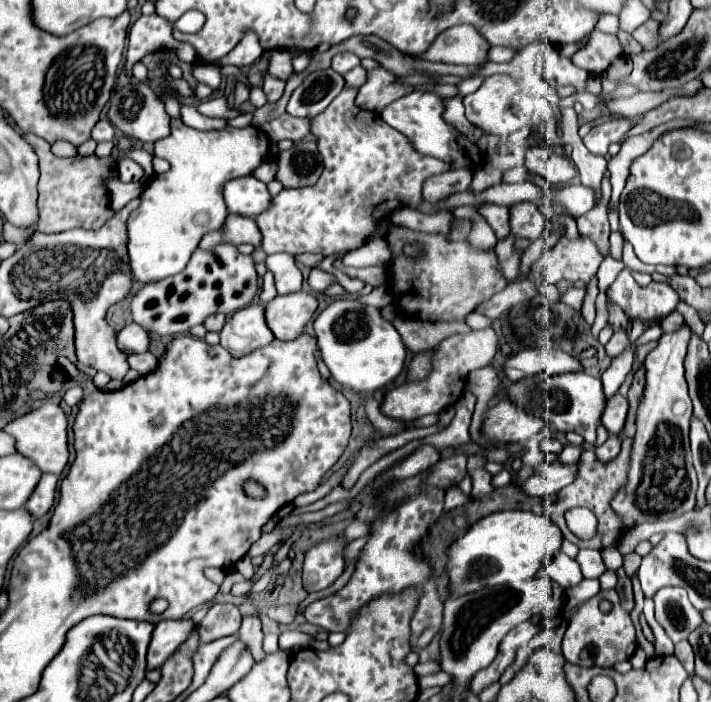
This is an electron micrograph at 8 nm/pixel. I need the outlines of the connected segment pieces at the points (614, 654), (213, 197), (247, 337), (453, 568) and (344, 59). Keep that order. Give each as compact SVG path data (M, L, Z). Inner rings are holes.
M615 589L609 591L599 591L595 597L587 599L569 619L565 637L563 637L563 657L569 663L575 665L583 665L583 667L613 667L613 663L617 661L625 661L631 659L631 655L635 653L635 627L631 623L631 617L625 609L621 609L619 605L619 597ZM607 599L613 603L613 609L609 613L601 613L599 611L599 601Z
M171 119L171 133L155 141L155 157L167 159L171 169L155 175L141 191L141 205L131 213L129 231L129 263L133 281L149 283L183 271L201 237L223 227L227 207L219 187L227 179L251 175L251 171L267 157L269 139L255 127L225 127L197 131Z
M251 303L245 309L233 313L221 329L221 345L233 355L241 357L255 349L261 349L273 341L273 333L265 323L263 305Z
M499 511L479 519L447 549L445 571L449 579L449 599L479 591L487 585L507 585L533 577L539 567L543 567L543 559L561 549L561 539L563 535L557 525L531 511Z
M345 51L345 53L337 53L337 55L333 57L333 65L331 65L331 67L333 67L337 73L345 75L345 73L351 71L353 67L357 67L359 63L361 63L361 59L359 59L357 55Z

